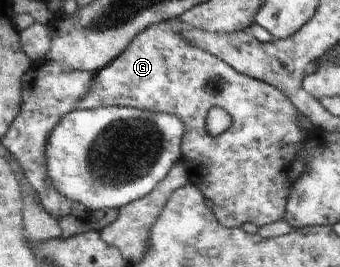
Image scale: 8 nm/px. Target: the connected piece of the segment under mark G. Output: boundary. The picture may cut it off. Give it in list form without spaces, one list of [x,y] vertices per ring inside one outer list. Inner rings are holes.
[[[168,20],[139,32],[118,59],[107,67],[93,71],[91,87],[88,87],[87,95],[75,104],[75,109],[116,105],[166,113],[183,121],[186,132],[182,140],[182,160],[190,174],[189,182],[196,185],[208,200],[212,200],[213,211],[221,225],[238,228],[244,222],[252,222],[258,227],[266,227],[285,218],[291,186],[294,184],[288,181],[288,173],[309,131],[301,129],[297,108],[280,89],[239,73],[220,57],[189,43]],[[214,106],[224,108],[232,117],[231,126],[215,137],[206,131],[205,119],[208,110]]]

